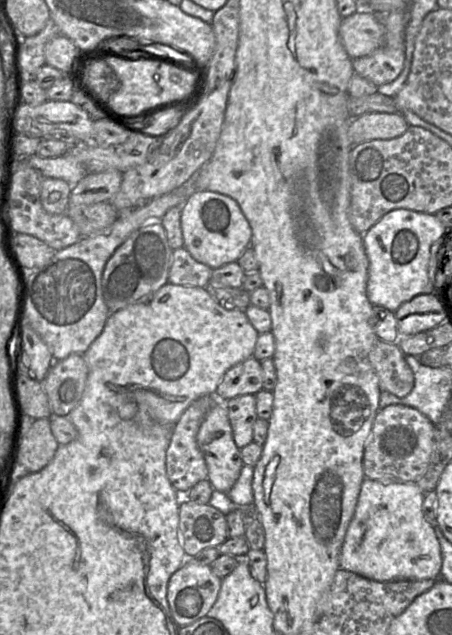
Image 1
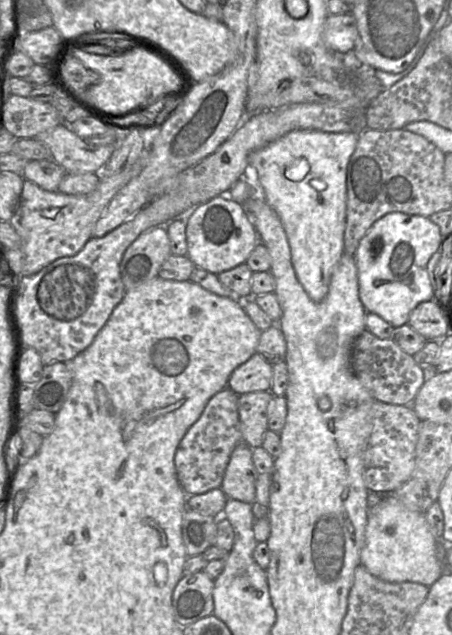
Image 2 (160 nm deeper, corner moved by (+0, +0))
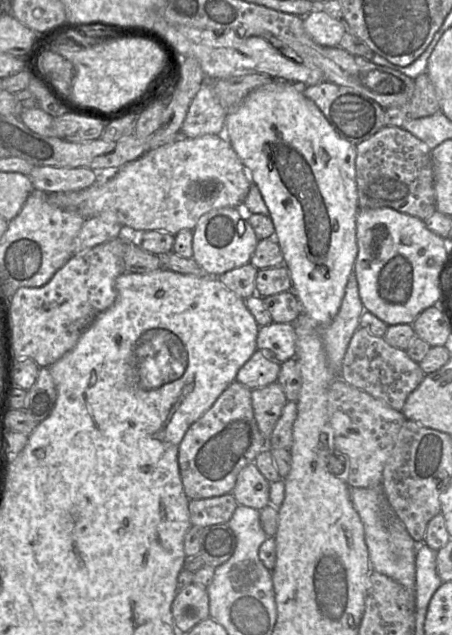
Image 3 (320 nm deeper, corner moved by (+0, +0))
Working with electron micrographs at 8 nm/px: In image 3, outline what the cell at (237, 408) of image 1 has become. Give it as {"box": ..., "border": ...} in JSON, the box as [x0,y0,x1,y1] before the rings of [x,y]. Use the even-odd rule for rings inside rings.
{"box":[251,383,288,439],"border":[[[271,383],[251,390],[252,408],[262,435],[269,439],[285,404],[288,402],[280,384]]]}

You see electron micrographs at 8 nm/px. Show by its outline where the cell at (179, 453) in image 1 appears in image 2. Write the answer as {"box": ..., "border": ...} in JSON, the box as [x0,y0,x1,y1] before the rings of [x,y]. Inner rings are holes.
{"box":[174,387,243,495],"border":[[[228,387],[216,393],[181,439],[174,455],[174,464],[178,481],[187,495],[203,494],[221,487],[230,456],[243,441],[238,398],[239,395]]]}

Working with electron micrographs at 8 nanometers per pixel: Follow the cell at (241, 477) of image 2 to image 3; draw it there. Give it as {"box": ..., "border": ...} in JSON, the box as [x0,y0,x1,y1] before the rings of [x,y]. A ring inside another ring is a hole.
{"box":[232,463,270,510],"border":[[[255,463],[245,466],[238,474],[232,494],[238,505],[261,510],[269,505],[270,482],[261,474]]]}

